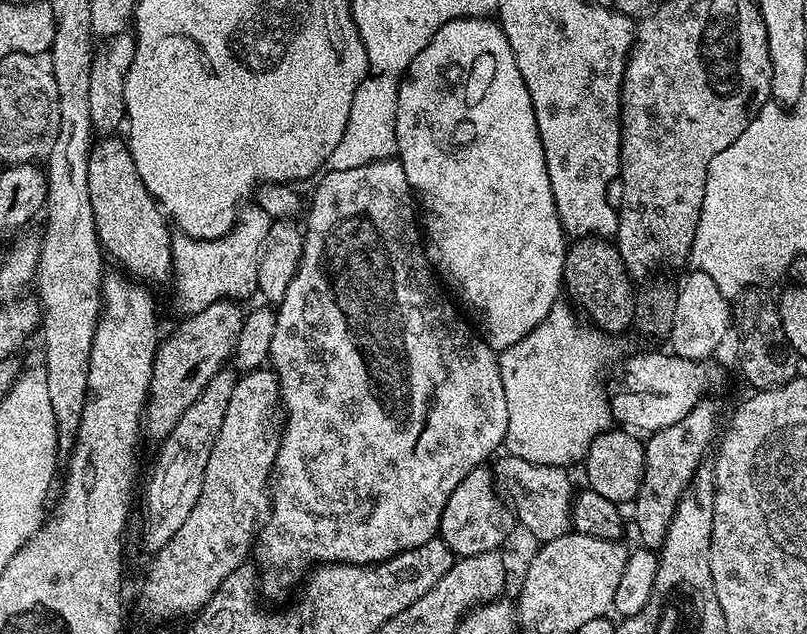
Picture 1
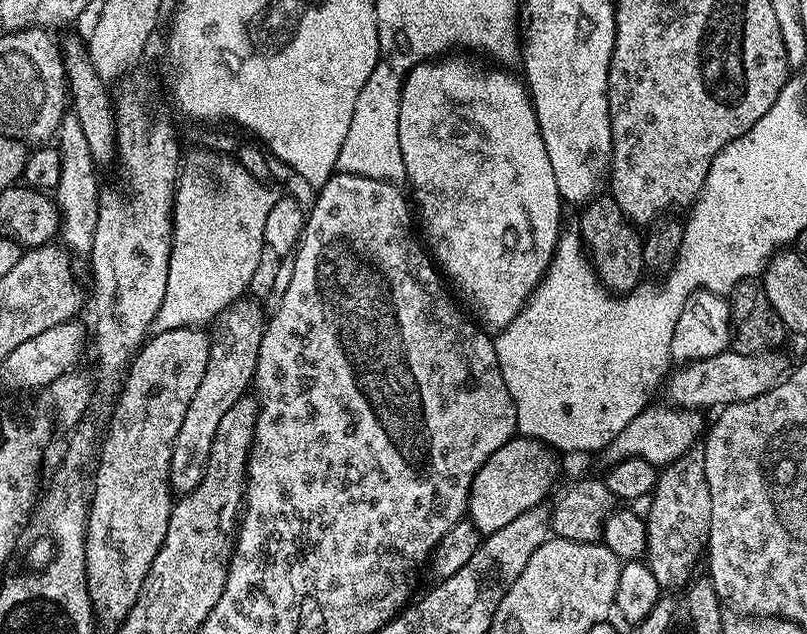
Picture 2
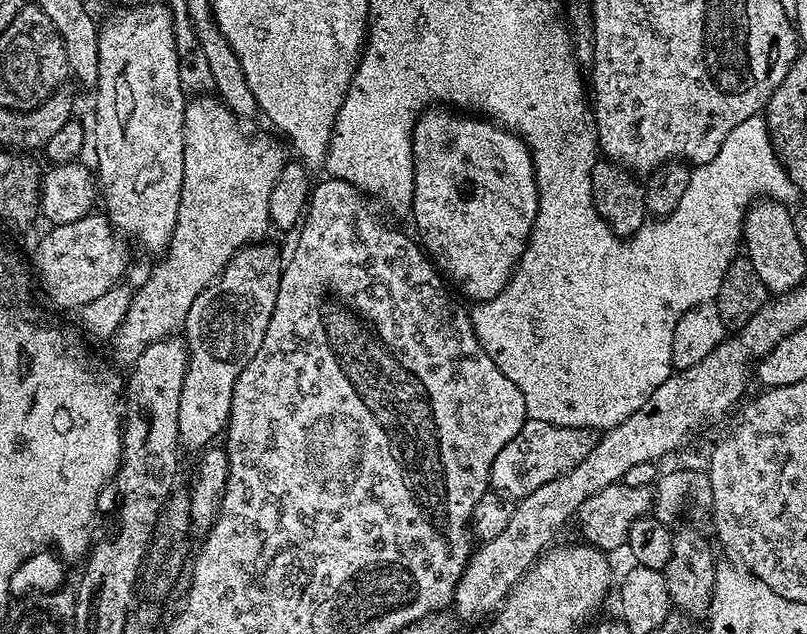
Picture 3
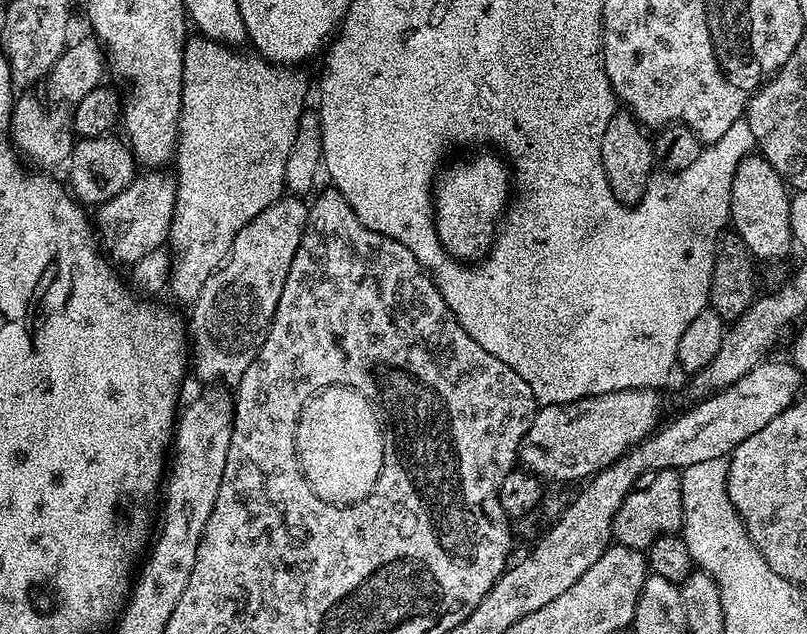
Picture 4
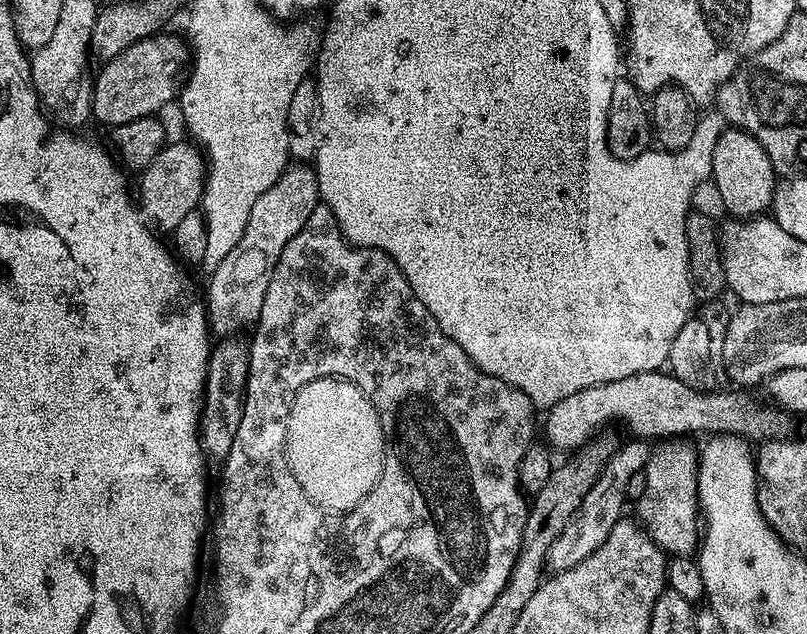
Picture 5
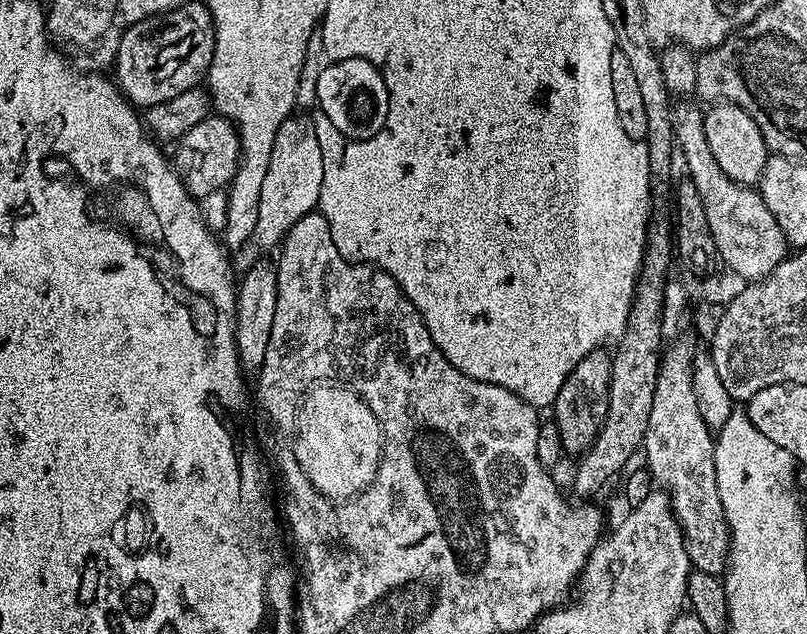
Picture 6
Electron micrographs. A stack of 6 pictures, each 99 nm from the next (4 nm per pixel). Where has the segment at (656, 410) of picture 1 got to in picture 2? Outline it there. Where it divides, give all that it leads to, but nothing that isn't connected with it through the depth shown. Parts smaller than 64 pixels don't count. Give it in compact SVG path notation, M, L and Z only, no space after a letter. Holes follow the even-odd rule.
M729 350L714 358L695 360L692 364L677 367L666 380L667 403L678 408L719 410L725 404L737 404L750 398L758 398L758 394L766 394L766 390L780 383L785 375L786 367L784 368L784 360L780 354L779 351L773 350L751 356Z

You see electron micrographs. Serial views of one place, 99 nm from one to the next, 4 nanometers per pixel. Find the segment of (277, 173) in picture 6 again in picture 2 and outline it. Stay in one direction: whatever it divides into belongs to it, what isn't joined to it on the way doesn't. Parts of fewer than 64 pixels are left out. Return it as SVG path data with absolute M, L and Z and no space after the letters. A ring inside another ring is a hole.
M249 298L234 301L229 308L223 308L210 328L210 358L208 369L202 382L198 382L198 394L182 418L182 430L174 442L174 454L170 458L170 484L173 493L193 492L202 482L206 462L210 458L210 446L214 446L214 434L218 434L218 422L226 415L226 410L238 402L249 391L256 374L258 350L266 327L266 312L259 303ZM213 327L213 328L212 328Z

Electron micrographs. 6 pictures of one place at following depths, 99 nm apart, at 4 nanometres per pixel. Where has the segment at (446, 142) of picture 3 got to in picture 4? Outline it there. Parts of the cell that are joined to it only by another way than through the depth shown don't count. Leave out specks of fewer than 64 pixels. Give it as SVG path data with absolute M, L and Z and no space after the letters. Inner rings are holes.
M480 150L477 152L480 153L470 157L469 160L456 160L448 169L445 167L434 181L436 233L445 250L448 251L448 255L461 262L475 261L487 253L494 239L494 229L501 217L505 215L510 203L509 165L499 155L493 154L491 151Z

